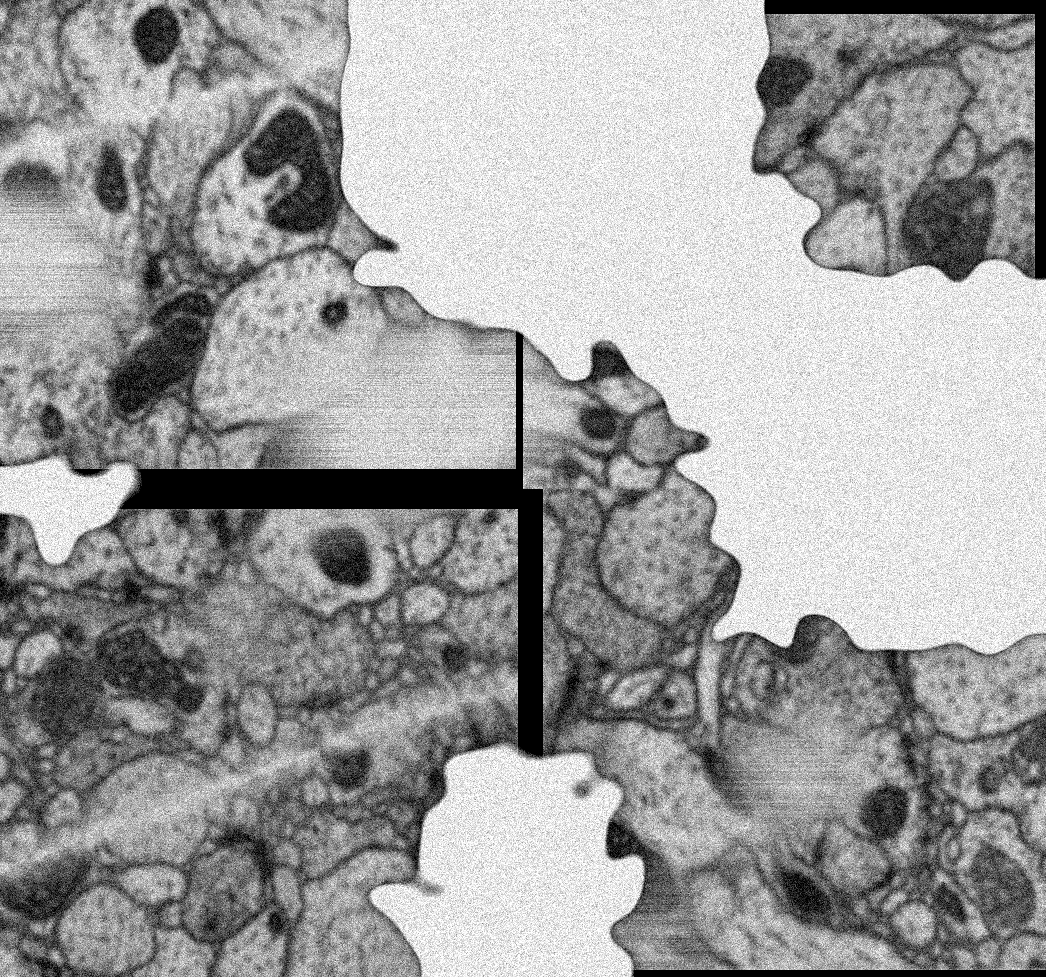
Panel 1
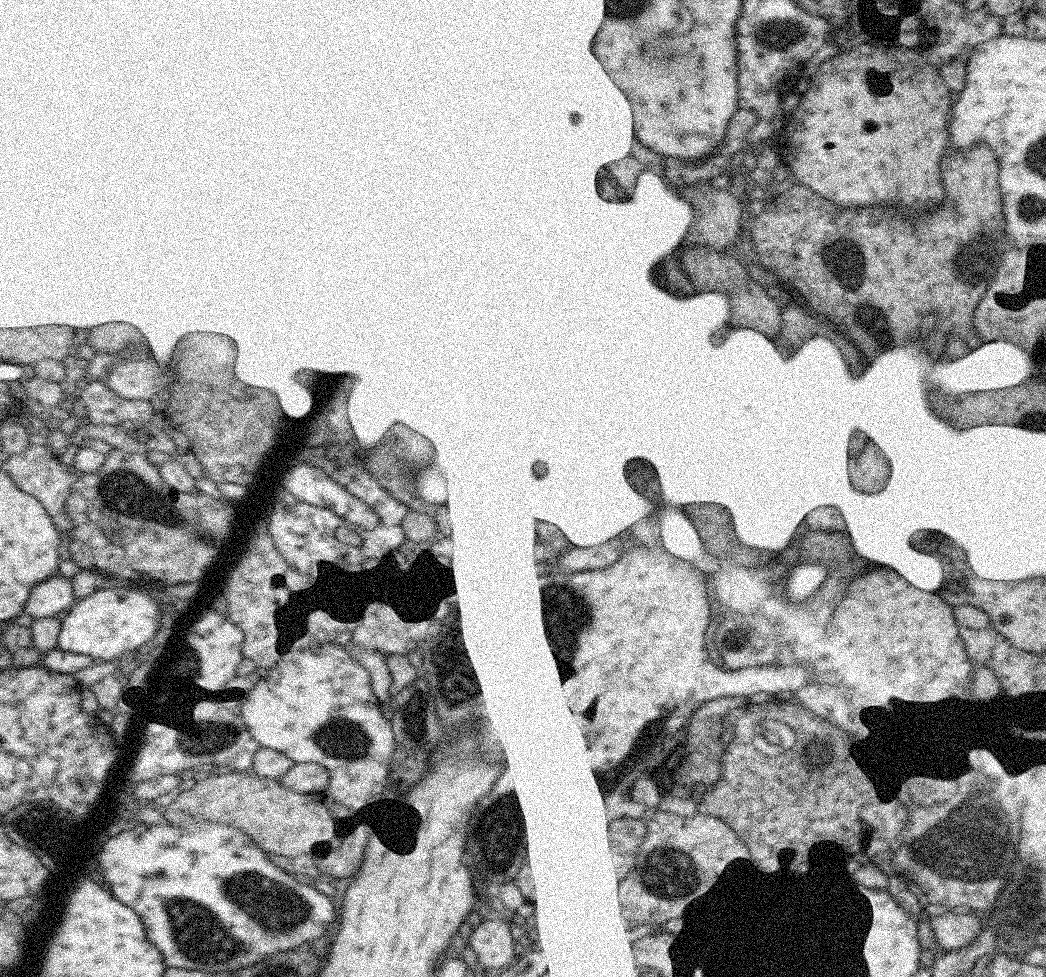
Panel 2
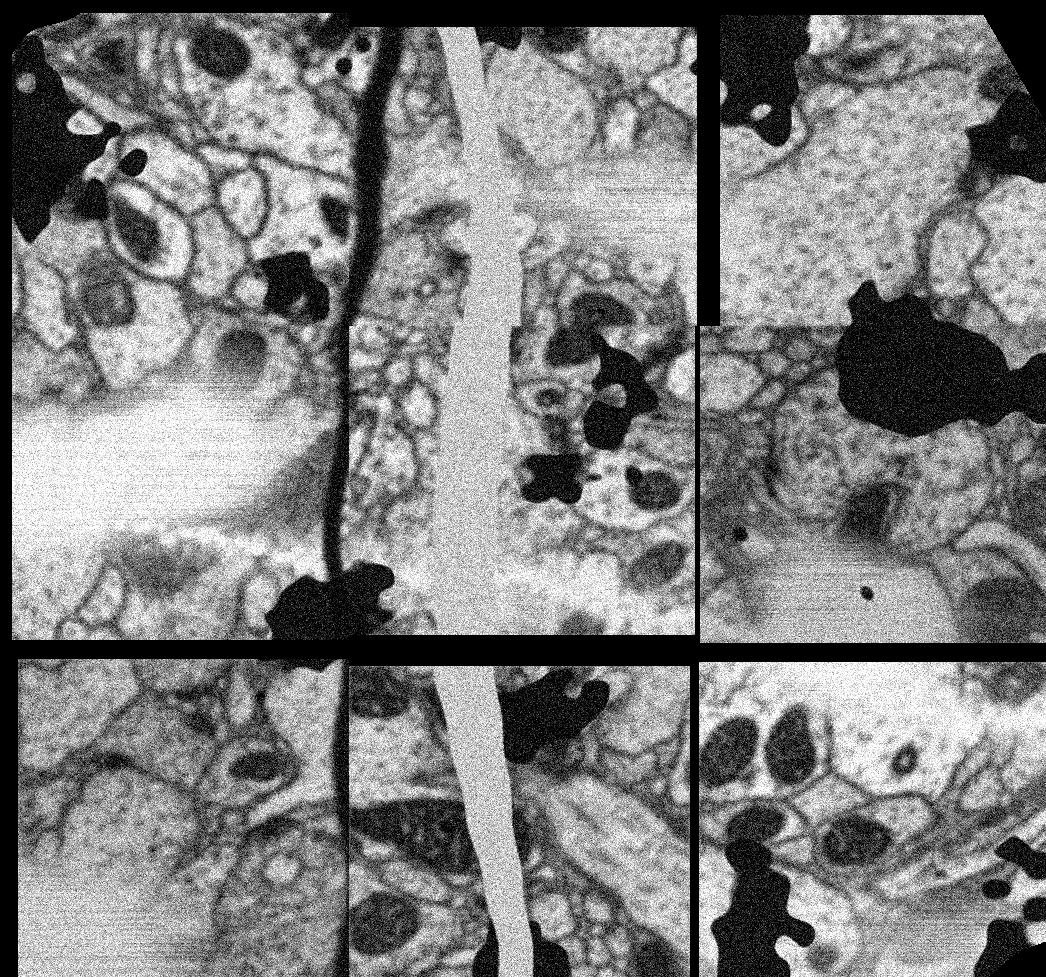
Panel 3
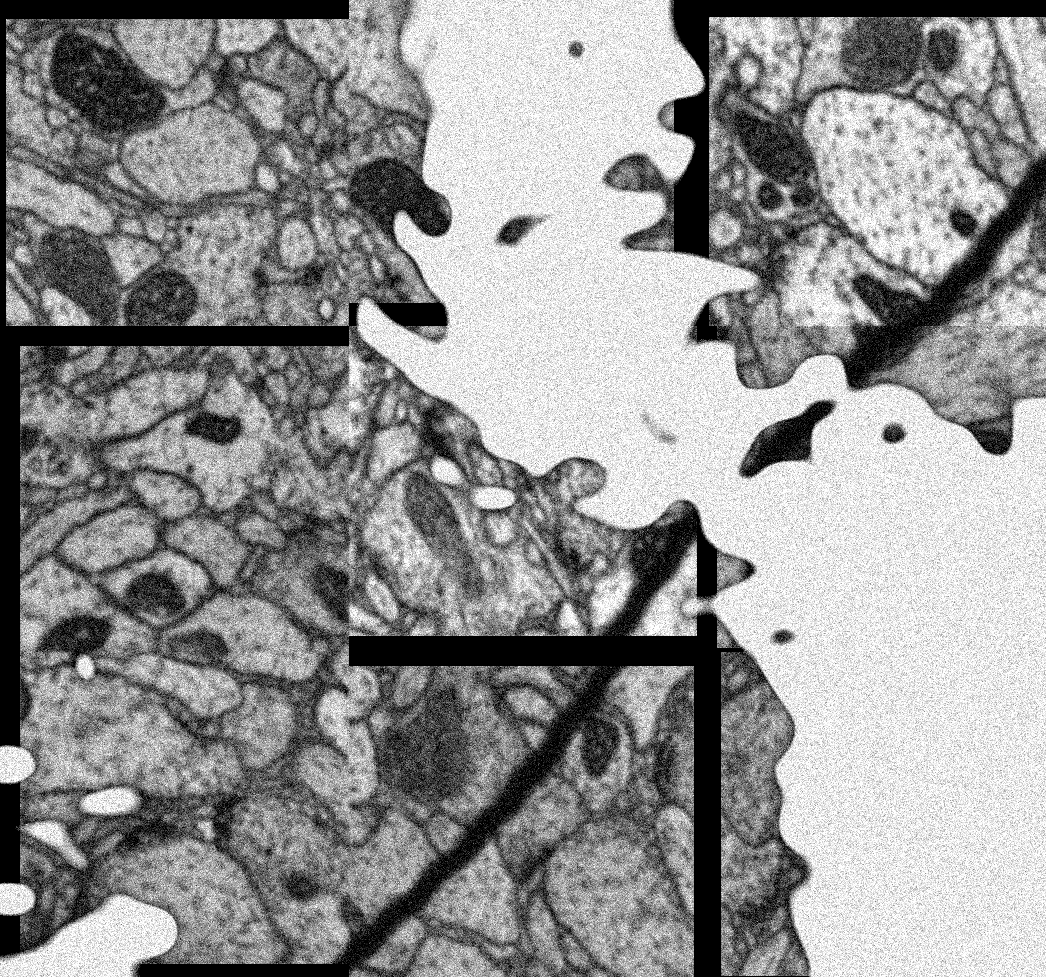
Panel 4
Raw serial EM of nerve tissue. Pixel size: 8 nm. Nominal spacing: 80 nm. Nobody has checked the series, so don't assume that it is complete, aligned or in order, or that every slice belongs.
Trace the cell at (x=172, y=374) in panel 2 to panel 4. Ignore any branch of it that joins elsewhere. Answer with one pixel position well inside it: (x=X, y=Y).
(x=298, y=247)

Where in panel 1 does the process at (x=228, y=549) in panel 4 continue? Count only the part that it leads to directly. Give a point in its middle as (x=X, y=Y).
(x=660, y=434)

